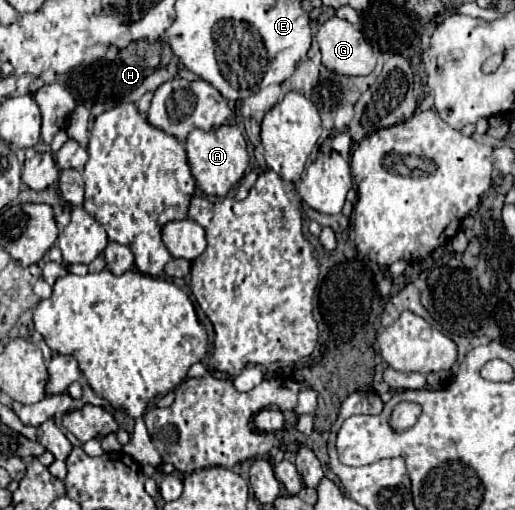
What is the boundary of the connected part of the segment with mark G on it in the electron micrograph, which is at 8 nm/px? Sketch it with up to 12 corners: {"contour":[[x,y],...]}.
{"contour":[[350,22],[316,32],[322,64],[346,76],[376,68],[376,56]]}

